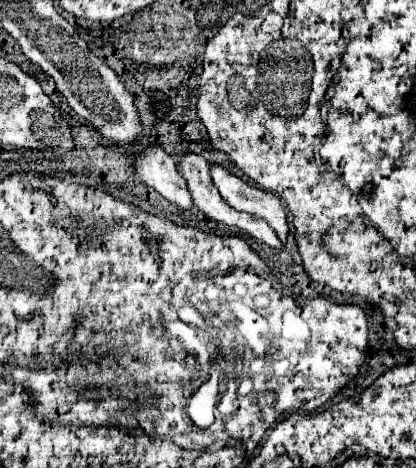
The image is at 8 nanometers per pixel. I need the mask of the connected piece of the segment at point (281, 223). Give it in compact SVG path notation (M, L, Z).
M212 165L210 173L214 179L214 185L218 187L220 195L228 205L232 205L236 211L252 213L266 219L274 227L278 239L286 243L286 237L288 237L286 211L282 207L282 201L276 195L244 183L242 179L234 177L220 165Z

